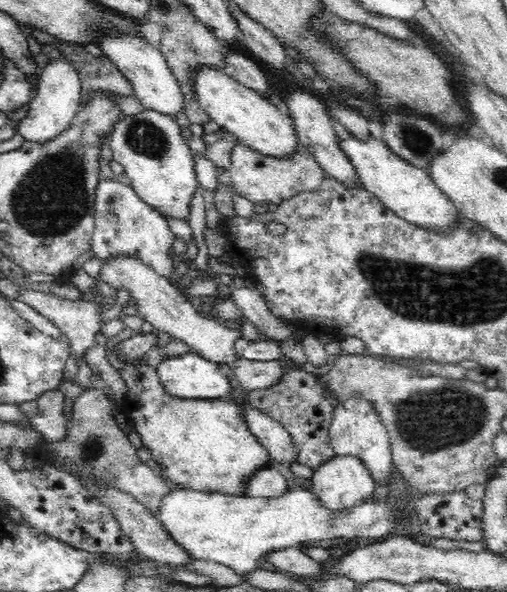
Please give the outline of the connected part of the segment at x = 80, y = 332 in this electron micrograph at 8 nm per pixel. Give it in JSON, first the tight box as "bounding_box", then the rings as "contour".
{"bounding_box":[19,283,107,380],"contour":[[[26,283],[20,284],[19,299],[24,303],[27,303],[40,313],[44,315],[46,319],[49,319],[58,327],[62,334],[71,341],[71,353],[68,357],[68,361],[64,364],[64,380],[73,380],[78,373],[78,362],[86,353],[89,347],[92,347],[96,341],[94,337],[100,333],[102,325],[102,313],[107,311],[105,305],[98,304],[92,301],[84,301],[82,298],[77,300],[61,299],[54,296],[54,294],[43,293],[38,290],[32,290],[27,288]]]}

